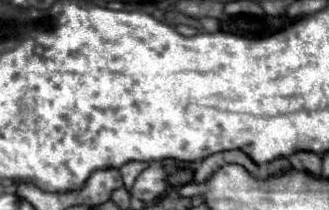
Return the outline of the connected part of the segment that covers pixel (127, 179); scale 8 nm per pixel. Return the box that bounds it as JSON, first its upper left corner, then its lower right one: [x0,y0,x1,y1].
[120,162,148,190]

